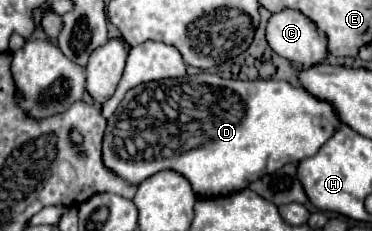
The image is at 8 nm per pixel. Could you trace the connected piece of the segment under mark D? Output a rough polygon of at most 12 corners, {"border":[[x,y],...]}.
{"border":[[188,76],[178,122],[104,132],[104,164],[198,198],[320,150],[336,108],[284,80]]}

